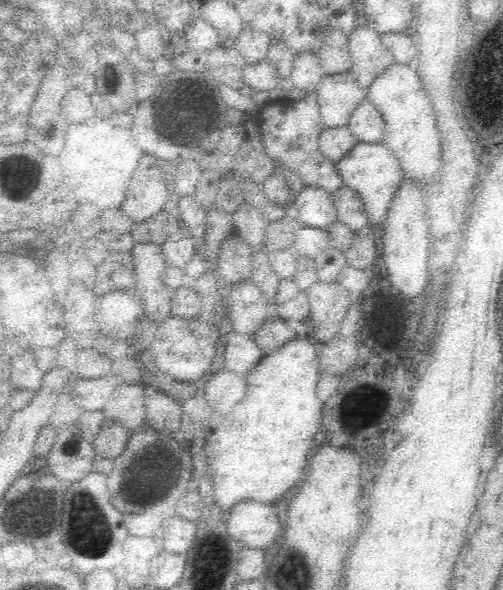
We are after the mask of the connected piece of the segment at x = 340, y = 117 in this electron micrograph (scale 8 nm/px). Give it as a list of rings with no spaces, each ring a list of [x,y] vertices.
[[[352,74],[326,76],[320,82],[318,92],[312,92],[312,86],[308,90],[319,103],[322,122],[328,128],[348,126],[356,106],[366,98]]]

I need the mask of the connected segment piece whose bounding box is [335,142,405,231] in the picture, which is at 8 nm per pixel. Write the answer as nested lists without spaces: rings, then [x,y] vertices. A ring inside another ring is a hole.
[[[364,142],[358,143],[344,160],[335,164],[338,173],[344,184],[356,191],[362,197],[369,225],[380,231],[384,227],[385,218],[389,212],[397,192],[401,189],[401,184],[405,180],[403,169],[396,155],[388,148],[384,142]]]

